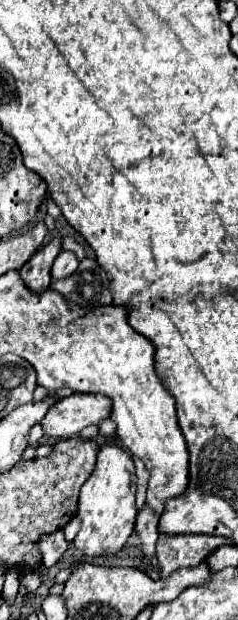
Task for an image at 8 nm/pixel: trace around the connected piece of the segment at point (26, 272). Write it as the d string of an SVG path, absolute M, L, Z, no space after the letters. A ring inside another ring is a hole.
M54 238L44 248L40 248L34 254L34 258L30 258L30 262L26 262L26 266L22 266L20 276L22 276L24 284L32 292L40 294L40 292L44 292L44 290L50 288L50 282L52 282L50 268L52 268L54 258L60 254L60 242L62 242L60 238Z

